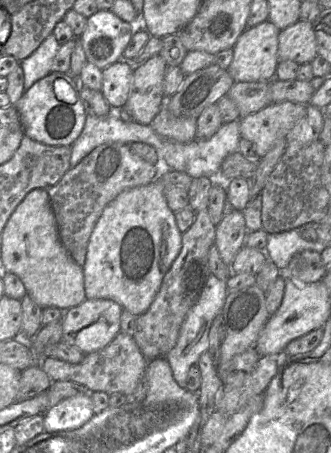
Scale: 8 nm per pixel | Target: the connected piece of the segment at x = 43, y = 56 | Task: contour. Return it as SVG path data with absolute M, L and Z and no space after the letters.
M51 33L30 56L20 61L24 73L25 91L36 81L51 73L53 59L60 46L54 34Z

